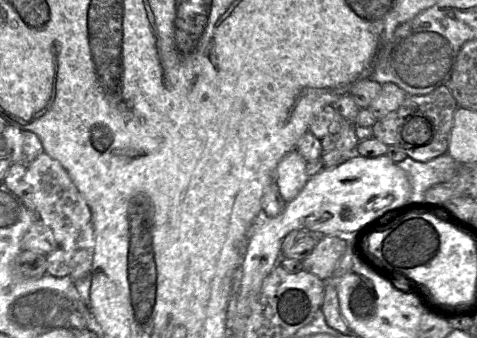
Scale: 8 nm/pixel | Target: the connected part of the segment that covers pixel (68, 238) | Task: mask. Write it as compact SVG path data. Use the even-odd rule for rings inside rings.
M46 152L40 153L32 161L24 161L29 171L33 187L33 201L36 217L53 231L60 248L67 256L70 267L69 277L75 282L90 273L94 252L94 231L89 206L77 189L62 164Z

